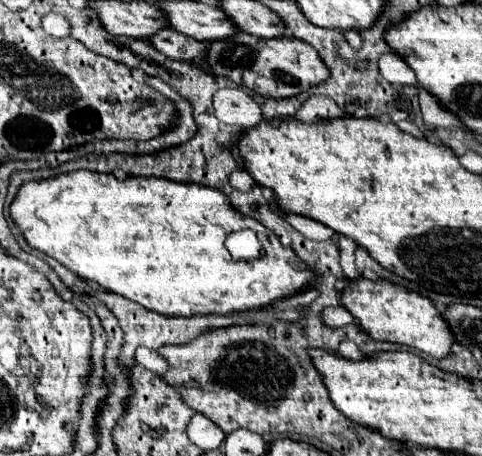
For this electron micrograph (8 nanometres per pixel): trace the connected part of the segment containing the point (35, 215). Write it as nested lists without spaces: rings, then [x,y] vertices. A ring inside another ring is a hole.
[[[73,171],[73,173],[65,173],[65,175],[57,175],[57,177],[49,177],[43,181],[29,181],[25,183],[13,205],[11,205],[11,217],[15,219],[15,223],[21,227],[27,243],[33,249],[45,251],[49,257],[57,259],[59,263],[63,263],[65,267],[69,267],[75,275],[93,281],[97,285],[101,285],[103,289],[117,293],[117,295],[125,295],[127,299],[155,311],[161,315],[225,315],[231,311],[251,311],[251,309],[263,309],[269,307],[277,301],[283,301],[287,297],[293,297],[295,293],[301,293],[305,289],[309,289],[317,275],[313,275],[313,271],[293,253],[291,247],[281,245],[281,241],[277,239],[277,235],[273,235],[267,227],[263,227],[261,223],[257,223],[255,219],[241,215],[235,207],[231,207],[229,197],[221,191],[197,185],[197,183],[177,183],[177,181],[169,181],[165,177],[127,177],[125,181],[119,181],[115,175],[105,175],[105,173],[95,173],[95,171]],[[239,229],[253,229],[257,233],[257,239],[263,243],[263,251],[265,255],[253,261],[233,261],[229,251],[225,249],[225,239],[229,233],[239,231]]]

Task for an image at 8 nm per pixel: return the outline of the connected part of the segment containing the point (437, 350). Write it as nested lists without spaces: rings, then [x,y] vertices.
[[[359,277],[347,289],[343,289],[341,305],[347,307],[361,323],[361,327],[377,341],[409,345],[417,351],[429,353],[435,359],[447,357],[455,343],[453,333],[449,331],[449,323],[445,323],[445,317],[435,307],[435,303],[415,291],[409,291],[403,285],[395,285],[383,279],[371,281]]]

